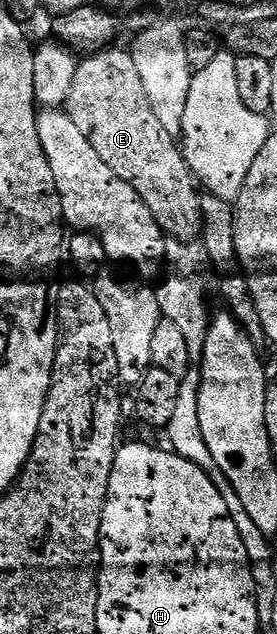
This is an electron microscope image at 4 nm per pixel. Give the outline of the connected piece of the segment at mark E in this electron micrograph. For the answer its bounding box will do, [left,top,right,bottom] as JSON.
[64,49,202,241]

